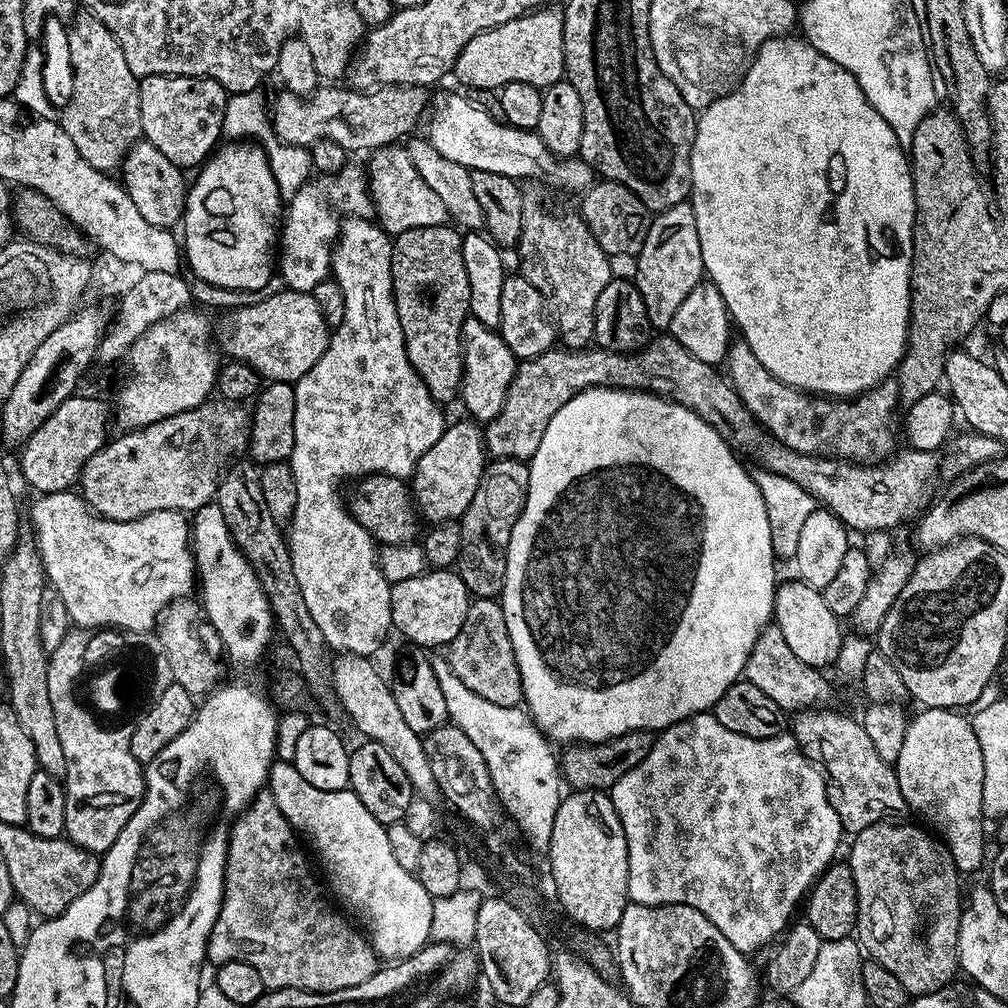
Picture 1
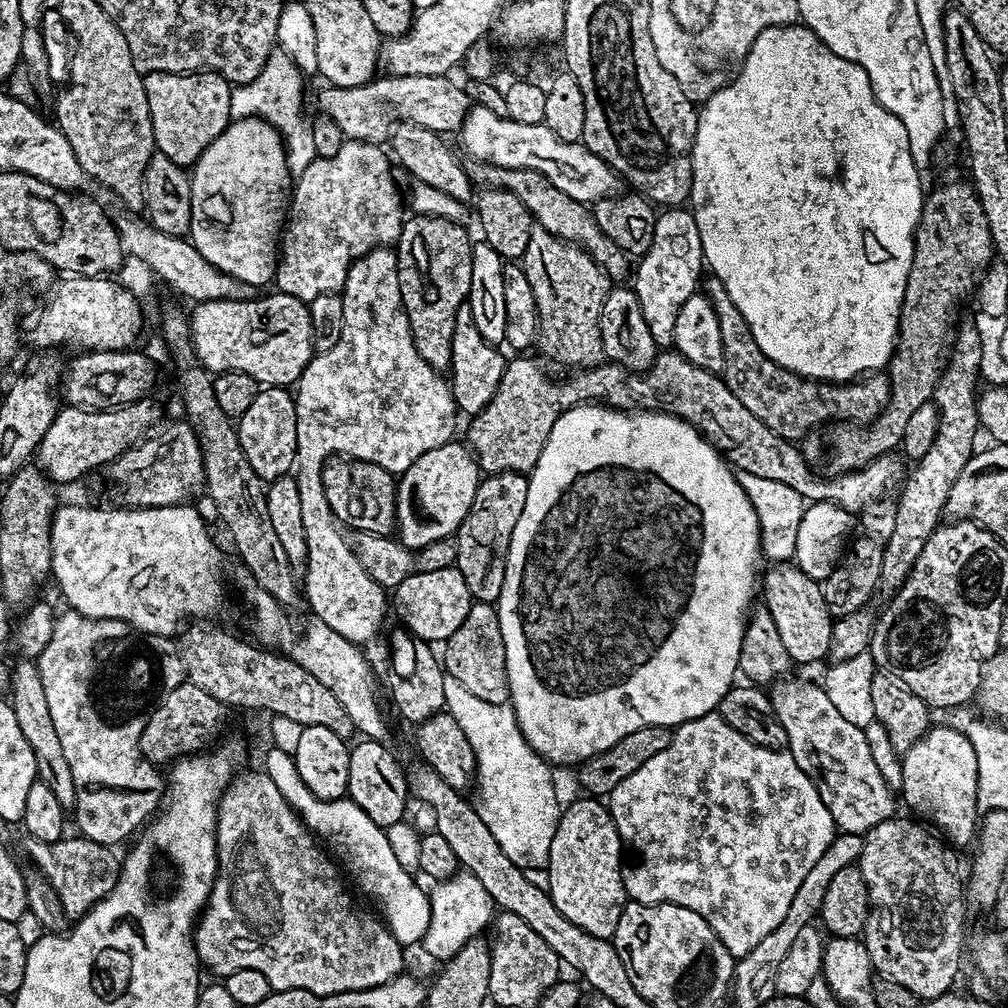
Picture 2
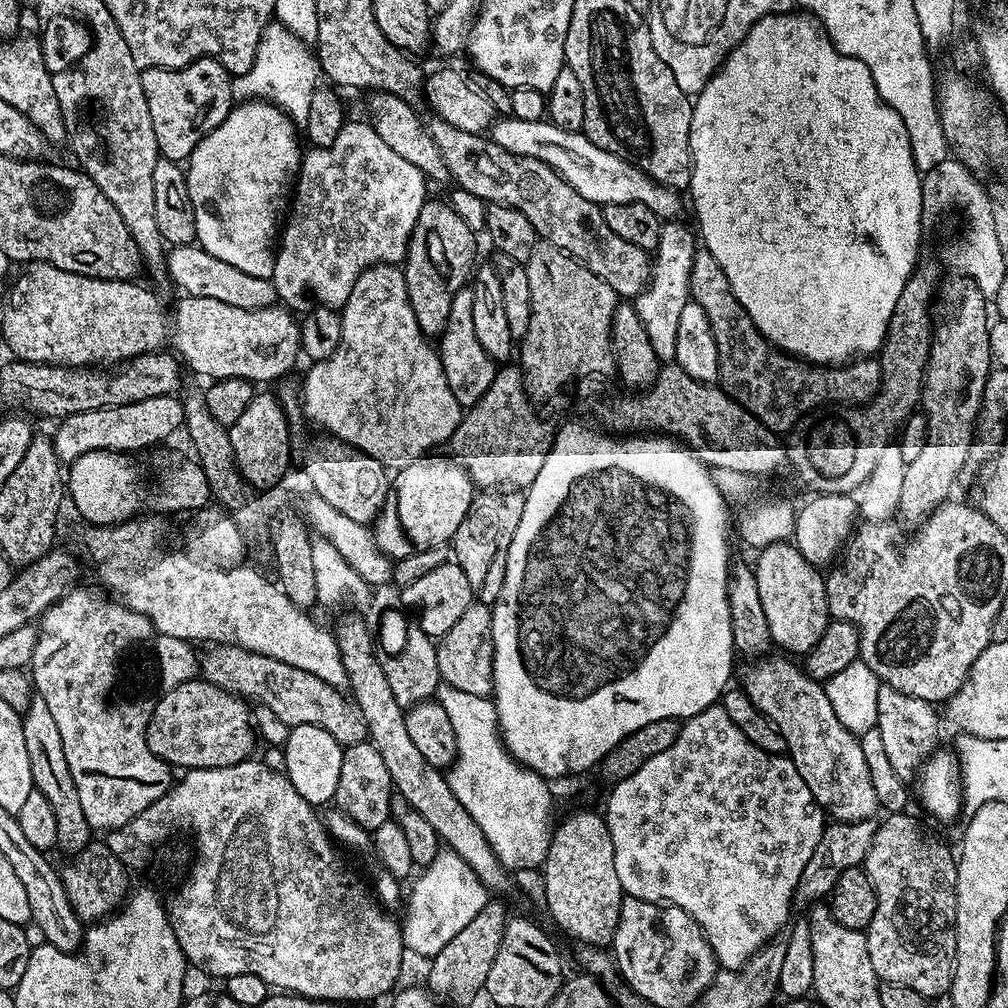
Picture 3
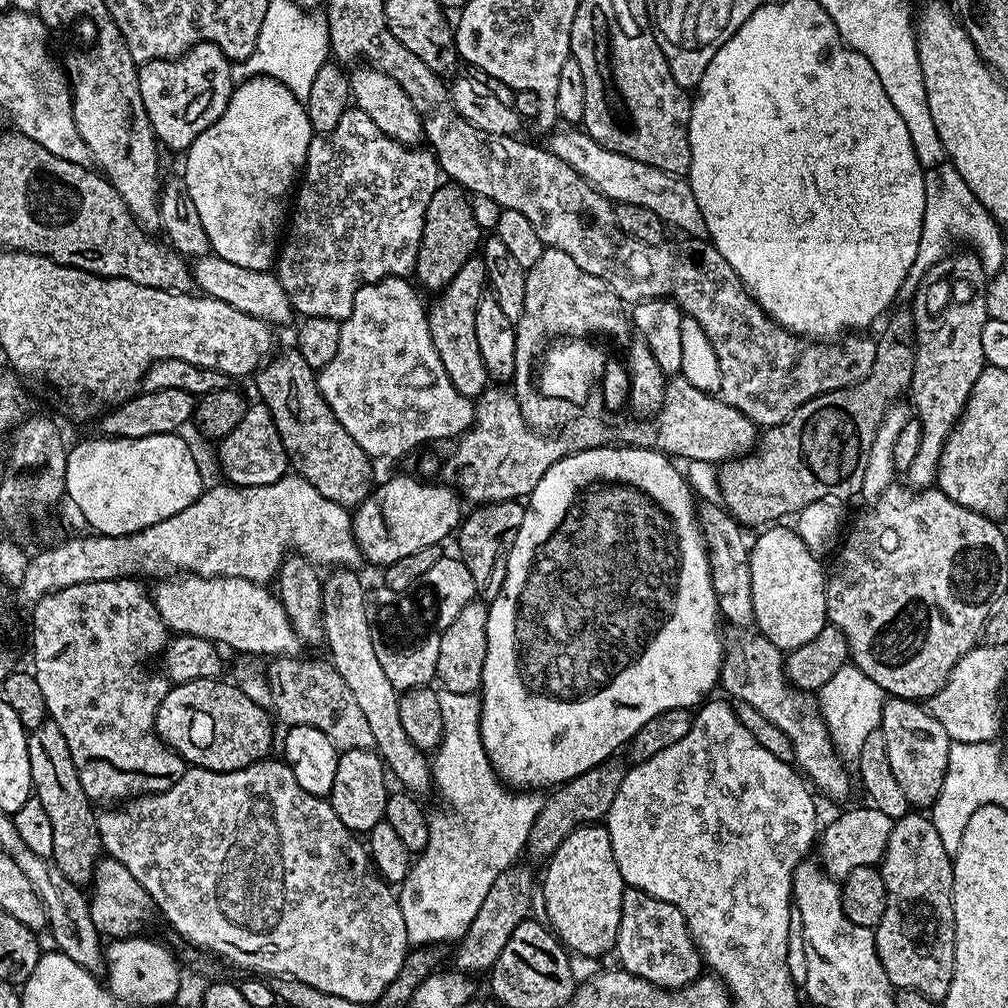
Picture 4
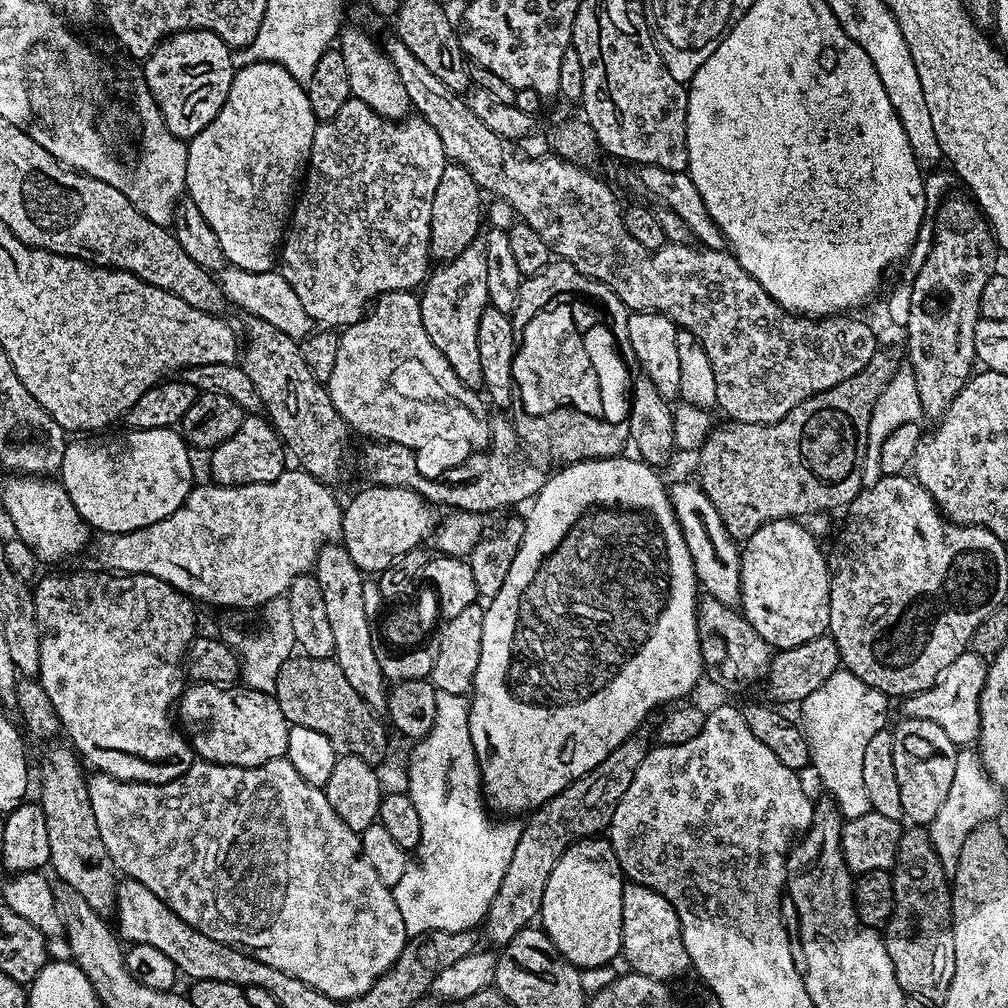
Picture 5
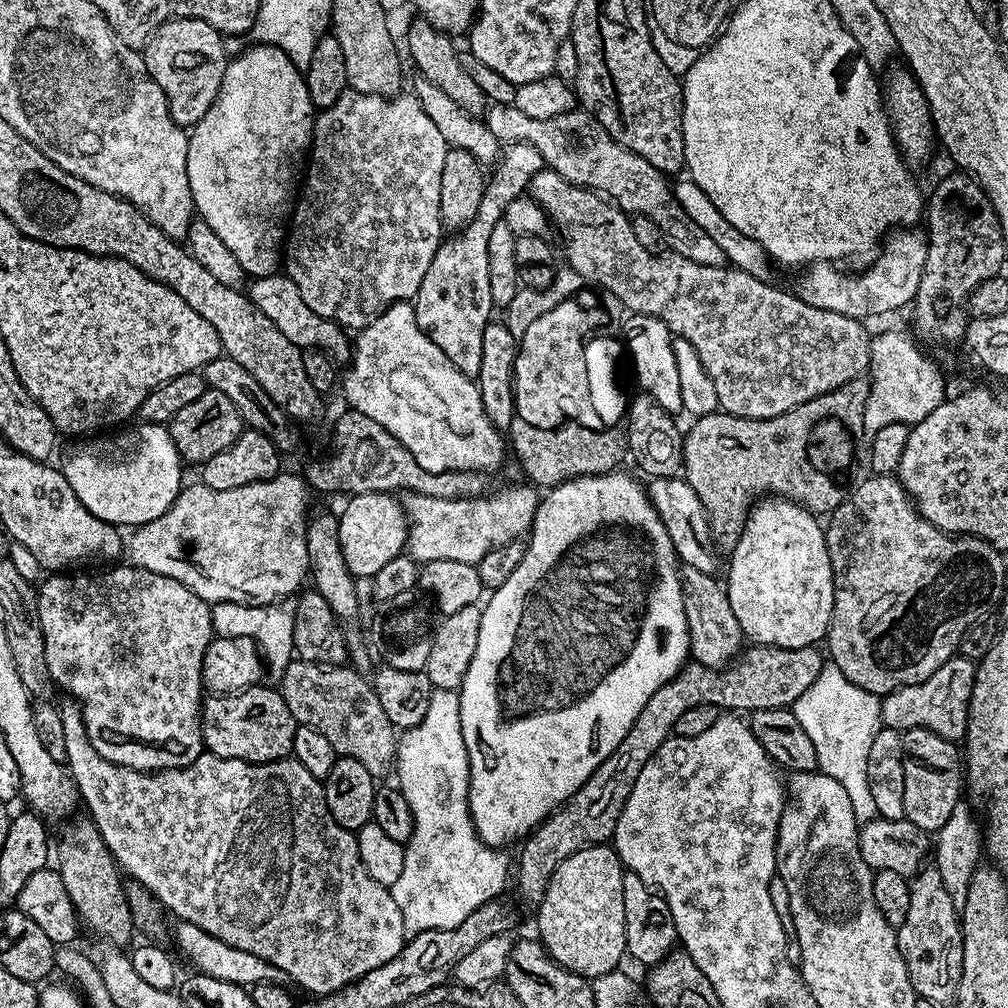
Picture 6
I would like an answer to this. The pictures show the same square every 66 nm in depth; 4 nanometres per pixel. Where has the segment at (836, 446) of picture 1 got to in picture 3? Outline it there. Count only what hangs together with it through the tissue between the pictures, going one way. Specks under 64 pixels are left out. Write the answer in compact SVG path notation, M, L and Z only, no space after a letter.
M706 250L697 251L692 260L688 291L710 318L710 328L714 330L714 342L718 346L719 383L770 431L787 434L802 417L825 406L863 406L875 400L884 373L879 359L857 358L839 366L821 366L781 352L754 326L738 298L734 298L722 266L718 266Z

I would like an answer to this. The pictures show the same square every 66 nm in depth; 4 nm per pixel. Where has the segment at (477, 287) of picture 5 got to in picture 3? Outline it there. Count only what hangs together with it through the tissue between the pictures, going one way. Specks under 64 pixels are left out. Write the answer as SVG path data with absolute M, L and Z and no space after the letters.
M471 287L458 290L458 294L454 294L454 302L450 302L450 318L446 318L446 326L438 337L438 355L450 386L450 394L458 398L461 409L474 407L478 398L490 390L490 382L494 382L498 364L490 358L490 354L486 354L486 350L482 350L474 334L474 294Z

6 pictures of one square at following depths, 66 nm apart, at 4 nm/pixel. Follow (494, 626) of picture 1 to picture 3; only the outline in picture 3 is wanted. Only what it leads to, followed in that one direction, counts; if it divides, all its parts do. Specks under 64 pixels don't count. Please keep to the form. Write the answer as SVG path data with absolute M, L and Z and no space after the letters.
M474 602L462 613L462 618L436 640L438 670L443 683L463 690L466 694L492 696L494 674L494 634L492 633L492 610L489 605Z

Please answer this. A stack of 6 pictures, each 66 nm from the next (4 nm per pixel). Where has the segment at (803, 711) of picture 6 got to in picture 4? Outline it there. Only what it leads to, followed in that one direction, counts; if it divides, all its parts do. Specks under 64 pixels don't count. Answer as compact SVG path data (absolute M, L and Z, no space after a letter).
M847 664L830 678L826 686L820 688L816 697L836 753L845 761L855 761L868 735L874 734L880 727L886 694L856 665Z

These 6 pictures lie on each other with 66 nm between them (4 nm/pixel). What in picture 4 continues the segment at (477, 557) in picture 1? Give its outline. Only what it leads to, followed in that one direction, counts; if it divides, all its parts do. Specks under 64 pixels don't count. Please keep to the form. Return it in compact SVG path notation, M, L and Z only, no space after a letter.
M503 500L473 507L472 513L469 516L467 513L463 517L458 529L458 537L460 536L458 556L474 578L477 597L485 602L498 598L498 590L502 590L502 582L506 582L506 562L510 558L514 538L518 538L524 510L525 505L520 500Z

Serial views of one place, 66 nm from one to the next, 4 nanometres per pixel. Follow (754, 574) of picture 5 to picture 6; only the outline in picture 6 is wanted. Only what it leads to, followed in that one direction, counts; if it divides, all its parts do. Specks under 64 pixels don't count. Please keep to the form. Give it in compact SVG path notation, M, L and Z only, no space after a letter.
M760 498L752 505L751 512L748 513L748 521L744 523L744 528L739 536L735 537L732 548L732 561L728 564L728 580L726 587L730 598L730 610L734 610L734 618L738 618L738 626L744 632L749 641L755 642L760 646L769 648L810 648L819 645L828 635L830 618L834 610L834 582L832 581L832 567L830 566L830 554L824 541L824 528L815 515L807 508L796 504L793 500L783 498Z

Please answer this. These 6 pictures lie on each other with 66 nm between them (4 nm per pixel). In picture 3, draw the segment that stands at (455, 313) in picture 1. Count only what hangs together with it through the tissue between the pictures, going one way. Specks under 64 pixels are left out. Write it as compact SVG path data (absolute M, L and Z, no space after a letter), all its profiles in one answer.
M429 198L422 210L418 210L418 222L414 222L402 267L410 306L414 306L414 316L418 318L425 336L436 338L443 332L446 318L450 318L450 302L454 302L454 294L458 294L458 290L462 290L473 275L477 263L476 240L477 233L472 232L470 226L443 199Z

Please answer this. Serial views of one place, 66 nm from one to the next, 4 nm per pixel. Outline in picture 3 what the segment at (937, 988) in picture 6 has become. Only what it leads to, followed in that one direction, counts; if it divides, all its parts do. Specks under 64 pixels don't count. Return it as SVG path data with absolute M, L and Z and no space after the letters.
M888 814L879 821L863 862L876 894L876 910L866 929L870 962L883 982L902 982L918 994L935 998L949 991L956 961L956 861L957 857L909 814Z

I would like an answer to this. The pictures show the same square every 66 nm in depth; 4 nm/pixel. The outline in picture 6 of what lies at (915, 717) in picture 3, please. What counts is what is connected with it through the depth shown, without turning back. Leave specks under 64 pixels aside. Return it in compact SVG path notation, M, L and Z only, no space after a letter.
M910 728L903 734L903 814L904 819L927 834L937 833L952 814L954 806L961 801L964 786L962 758L957 745L925 728Z

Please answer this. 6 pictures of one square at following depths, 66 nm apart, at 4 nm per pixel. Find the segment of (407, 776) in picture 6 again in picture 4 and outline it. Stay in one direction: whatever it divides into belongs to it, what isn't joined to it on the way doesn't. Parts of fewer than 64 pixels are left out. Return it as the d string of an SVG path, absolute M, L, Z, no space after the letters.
M440 690L438 706L442 706L444 737L440 739L440 746L430 760L432 779L435 791L440 791L441 798L460 819L460 824L444 824L442 817L433 815L428 822L428 841L424 851L415 857L412 869L408 871L403 884L399 885L400 909L406 922L408 942L412 946L440 946L443 945L443 940L456 942L466 934L470 922L474 922L474 914L478 914L478 909L490 891L490 886L494 886L494 878L513 867L520 855L525 855L530 828L534 826L534 818L538 818L542 803L535 791L509 790L493 770L480 737L479 695Z

